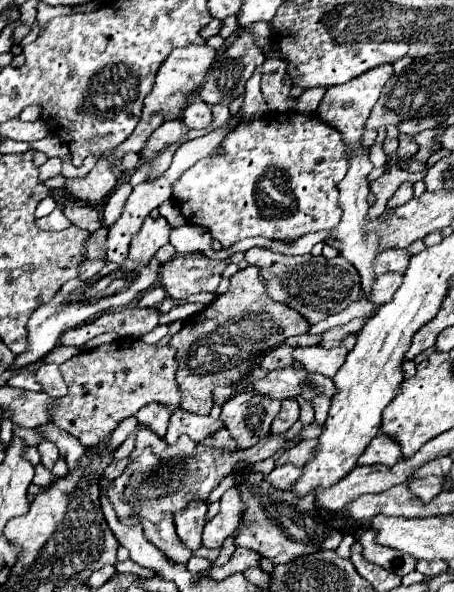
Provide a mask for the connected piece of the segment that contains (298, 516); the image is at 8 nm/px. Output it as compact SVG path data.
M250 471L244 479L236 481L236 487L240 487L244 505L248 507L244 513L244 521L250 521L250 527L240 529L240 533L236 535L236 543L240 547L254 549L262 557L268 557L274 565L280 565L324 549L334 551L340 545L342 533L338 529L328 527L326 523L316 521L318 509L314 495L298 499L290 491L276 491L272 485L266 483L266 477L262 473Z

